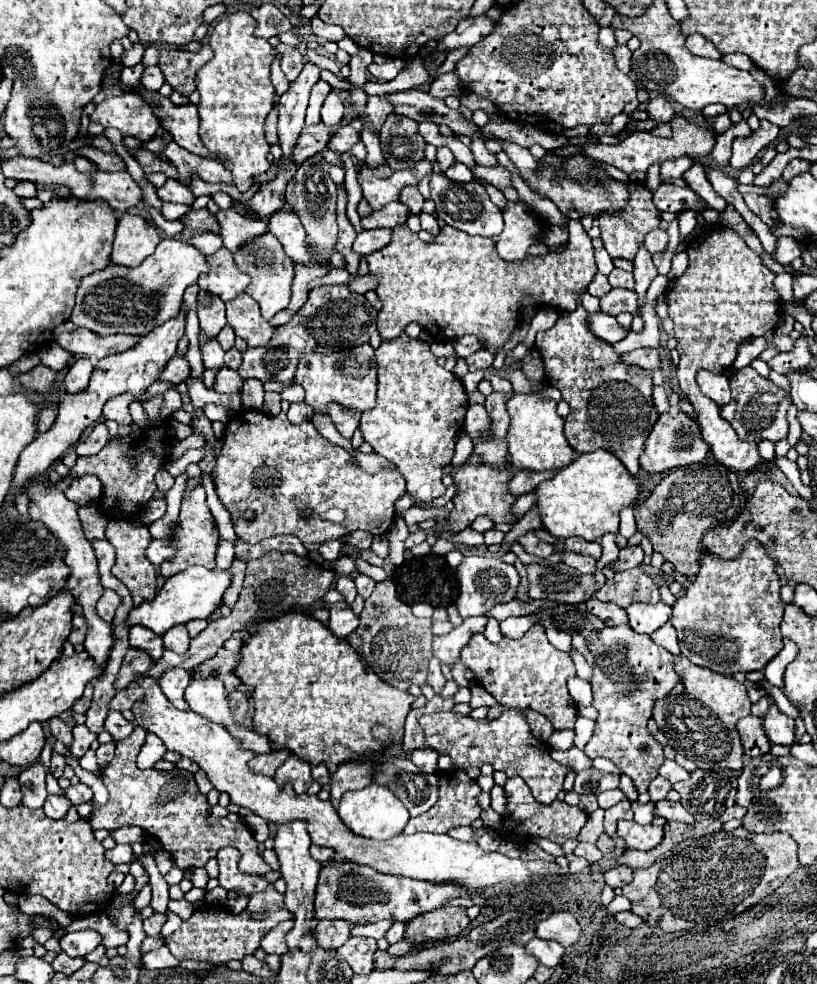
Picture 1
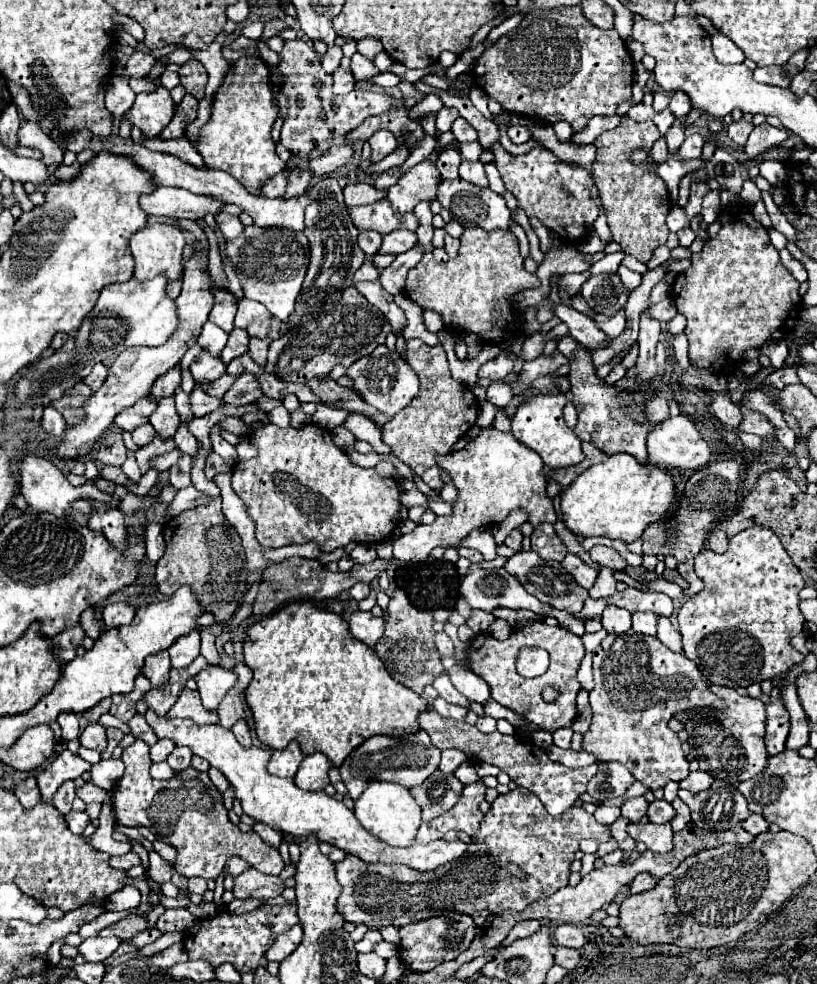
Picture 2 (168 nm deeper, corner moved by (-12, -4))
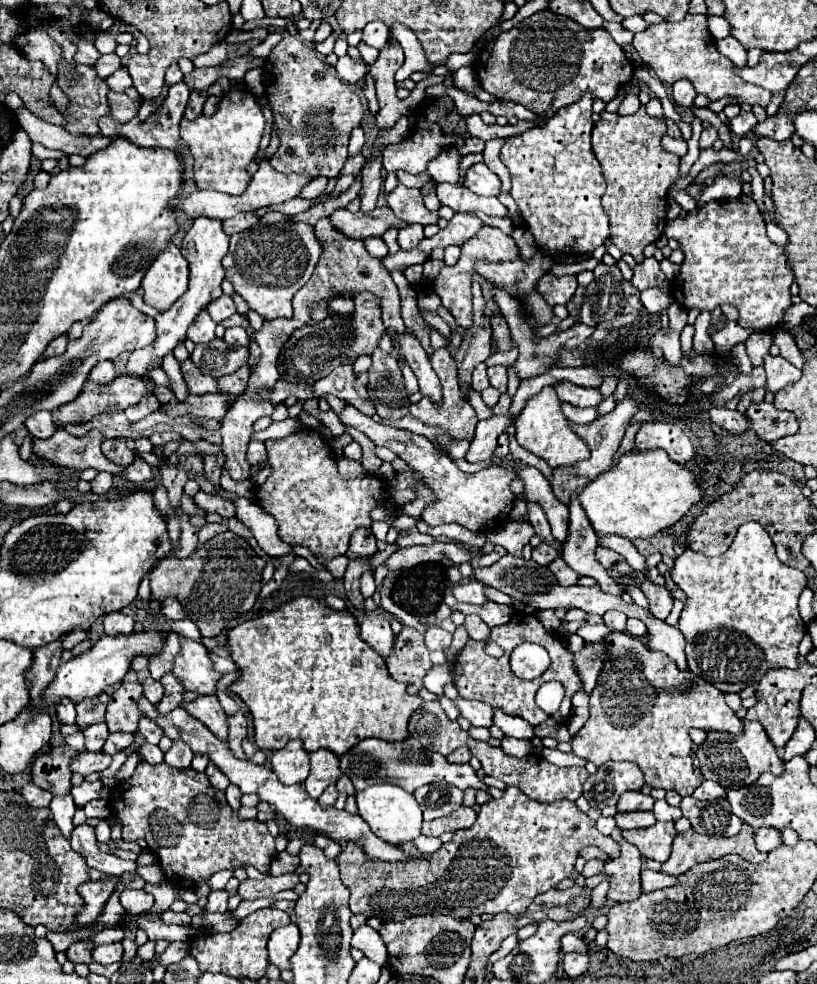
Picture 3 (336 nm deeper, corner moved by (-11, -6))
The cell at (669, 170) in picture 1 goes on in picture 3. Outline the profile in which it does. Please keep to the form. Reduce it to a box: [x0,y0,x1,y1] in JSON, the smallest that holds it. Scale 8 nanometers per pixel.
[700,127,718,149]

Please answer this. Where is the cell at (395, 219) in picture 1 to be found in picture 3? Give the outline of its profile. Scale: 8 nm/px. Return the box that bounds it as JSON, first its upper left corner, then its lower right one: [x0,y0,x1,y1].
[330,207,406,239]

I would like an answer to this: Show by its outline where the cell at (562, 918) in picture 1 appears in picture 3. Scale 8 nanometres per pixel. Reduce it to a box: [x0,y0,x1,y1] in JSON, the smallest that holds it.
[562,933,586,953]

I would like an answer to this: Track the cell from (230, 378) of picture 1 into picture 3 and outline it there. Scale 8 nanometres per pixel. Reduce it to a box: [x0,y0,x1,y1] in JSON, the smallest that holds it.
[180,359,216,395]

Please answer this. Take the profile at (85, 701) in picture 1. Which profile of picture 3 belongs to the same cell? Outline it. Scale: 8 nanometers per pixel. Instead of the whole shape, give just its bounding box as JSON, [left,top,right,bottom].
[76,695,108,729]

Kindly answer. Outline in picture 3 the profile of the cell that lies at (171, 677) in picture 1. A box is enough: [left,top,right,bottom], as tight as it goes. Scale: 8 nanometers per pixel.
[182,695,228,739]

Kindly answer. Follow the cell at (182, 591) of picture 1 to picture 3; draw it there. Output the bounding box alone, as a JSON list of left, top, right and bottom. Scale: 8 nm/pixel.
[44,623,164,705]

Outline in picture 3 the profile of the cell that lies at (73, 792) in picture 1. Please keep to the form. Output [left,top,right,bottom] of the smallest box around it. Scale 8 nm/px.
[70,781,102,807]

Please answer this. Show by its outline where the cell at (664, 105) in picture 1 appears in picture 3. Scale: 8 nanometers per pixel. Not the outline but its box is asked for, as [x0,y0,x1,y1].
[674,79,696,107]

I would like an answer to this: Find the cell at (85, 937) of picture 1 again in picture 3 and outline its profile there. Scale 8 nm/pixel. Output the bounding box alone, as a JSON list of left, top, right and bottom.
[92,943,122,965]

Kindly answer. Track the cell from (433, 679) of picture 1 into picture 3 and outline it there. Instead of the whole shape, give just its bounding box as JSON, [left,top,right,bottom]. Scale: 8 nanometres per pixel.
[454,699,494,727]

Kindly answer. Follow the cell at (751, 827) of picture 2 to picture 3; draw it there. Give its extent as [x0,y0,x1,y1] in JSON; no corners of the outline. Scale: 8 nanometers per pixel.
[754,827,782,853]

